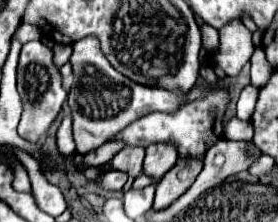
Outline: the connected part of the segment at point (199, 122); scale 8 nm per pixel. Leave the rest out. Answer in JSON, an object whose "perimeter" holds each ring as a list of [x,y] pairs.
{"perimeter":[[[211,89],[205,97],[183,103],[173,113],[149,113],[141,121],[133,121],[115,139],[123,139],[125,145],[151,145],[151,143],[171,143],[177,147],[179,159],[201,159],[211,145],[223,139],[223,117],[231,97],[227,89]]]}

